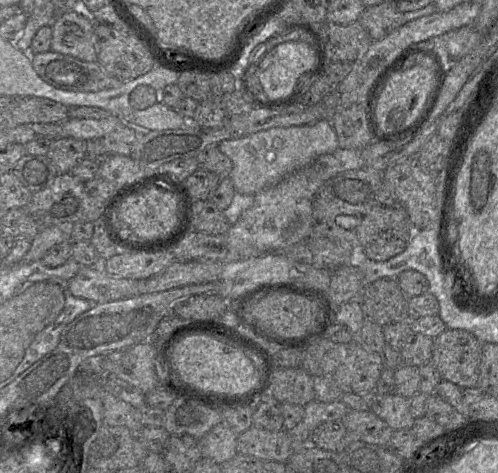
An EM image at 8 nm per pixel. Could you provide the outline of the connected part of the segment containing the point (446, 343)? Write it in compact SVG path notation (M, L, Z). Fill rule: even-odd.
M446 329L434 338L432 365L442 380L462 389L478 387L482 343L463 329Z

